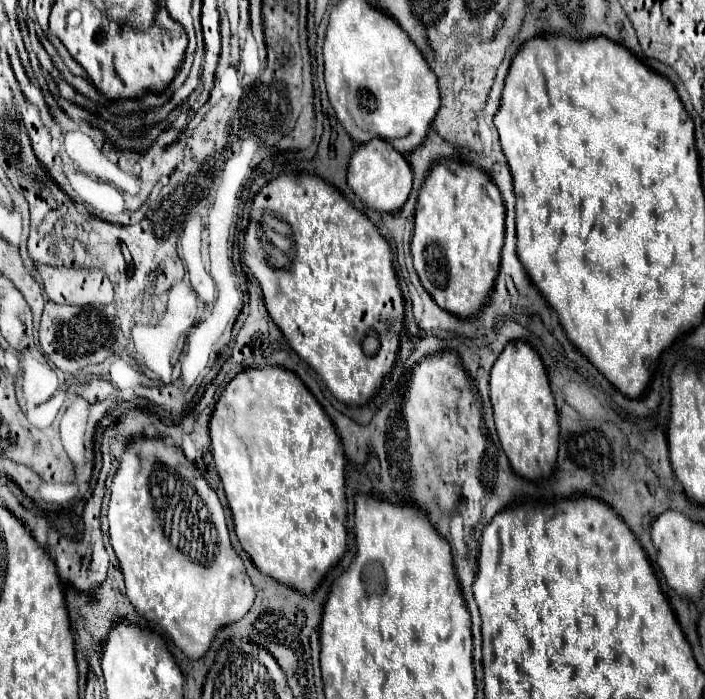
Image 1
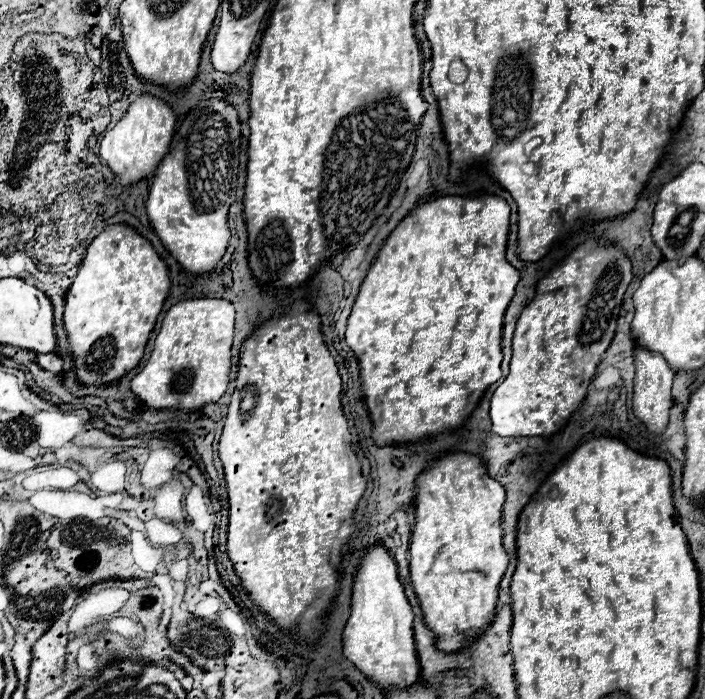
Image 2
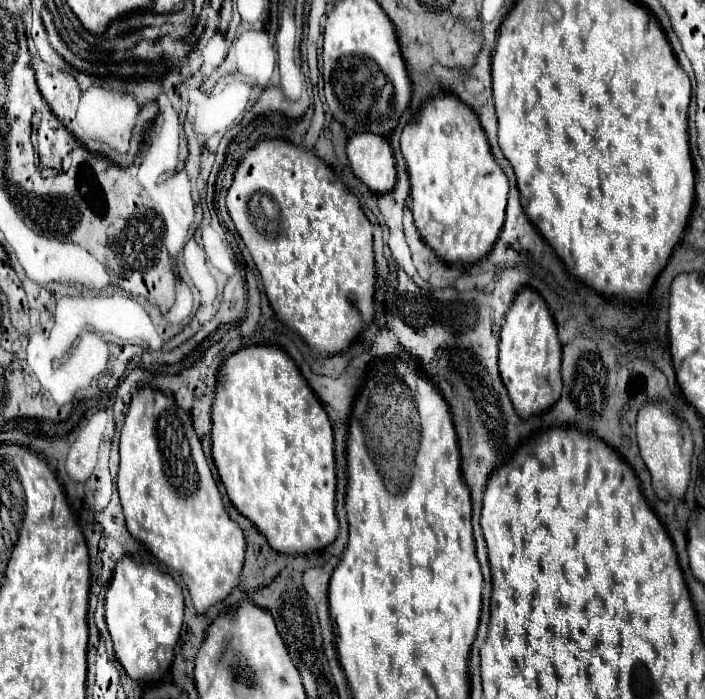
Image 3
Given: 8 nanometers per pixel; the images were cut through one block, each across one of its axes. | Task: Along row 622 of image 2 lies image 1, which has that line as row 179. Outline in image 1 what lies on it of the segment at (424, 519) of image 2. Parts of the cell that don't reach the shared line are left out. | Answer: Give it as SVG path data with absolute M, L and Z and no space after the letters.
M450 158L436 162L420 188L412 234L414 270L432 300L458 318L480 312L494 290L502 244L504 202L488 174Z

